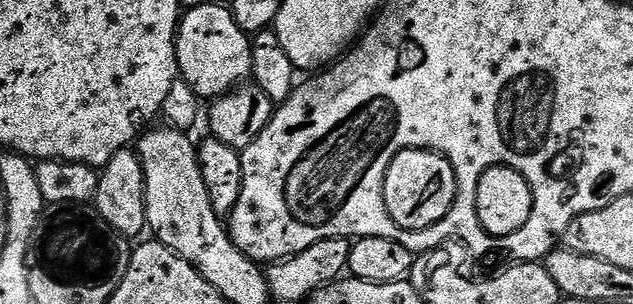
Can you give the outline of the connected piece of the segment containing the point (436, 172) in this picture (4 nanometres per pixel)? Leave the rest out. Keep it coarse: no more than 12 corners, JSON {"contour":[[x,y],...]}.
{"contour":[[427,149],[398,152],[386,209],[420,232],[456,200],[455,168]]}

